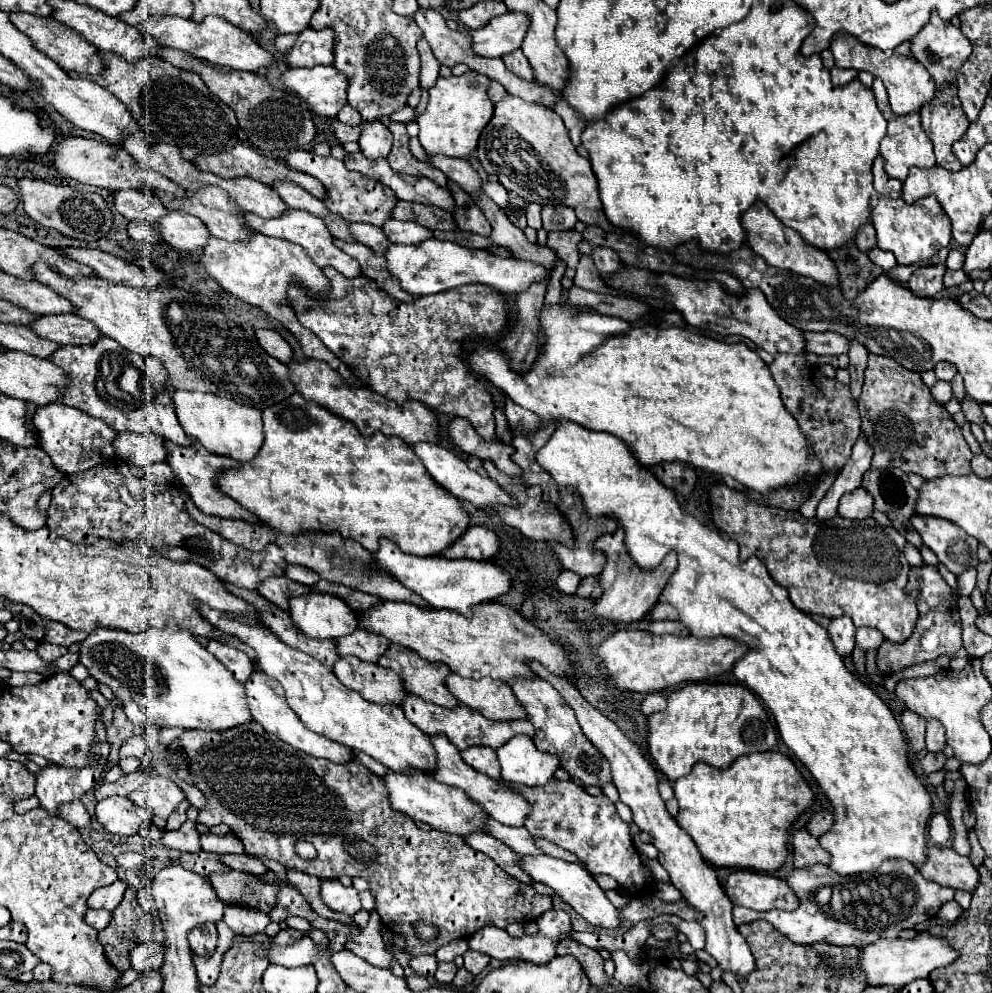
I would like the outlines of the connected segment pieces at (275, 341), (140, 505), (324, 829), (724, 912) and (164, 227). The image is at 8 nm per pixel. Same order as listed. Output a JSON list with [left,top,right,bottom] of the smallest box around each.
[[257,330,293,364],[47,460,287,590],[179,722,553,956],[531,664,755,976],[159,212,211,252]]

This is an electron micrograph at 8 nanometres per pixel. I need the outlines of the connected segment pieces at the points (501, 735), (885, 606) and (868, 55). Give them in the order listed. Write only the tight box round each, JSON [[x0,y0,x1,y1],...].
[[403,694,535,750],[711,490,917,644],[831,34,935,114]]

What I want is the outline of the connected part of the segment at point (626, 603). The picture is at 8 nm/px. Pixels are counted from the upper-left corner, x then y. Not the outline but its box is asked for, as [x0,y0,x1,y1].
[595,526,677,622]

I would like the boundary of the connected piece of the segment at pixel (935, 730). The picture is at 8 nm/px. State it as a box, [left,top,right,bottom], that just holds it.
[927,720,945,752]

